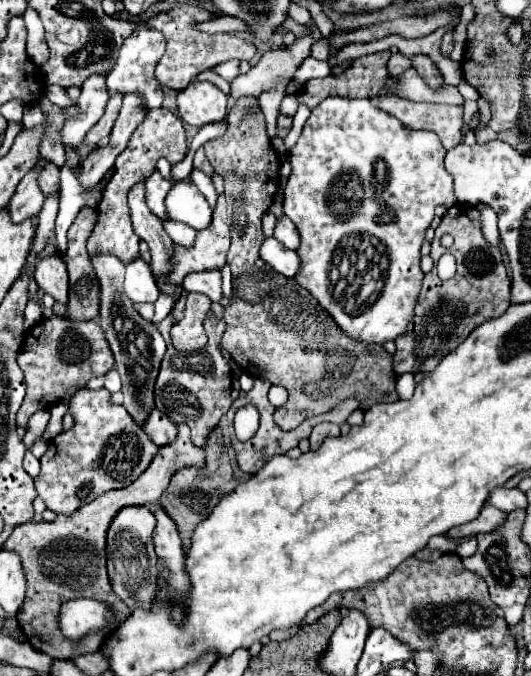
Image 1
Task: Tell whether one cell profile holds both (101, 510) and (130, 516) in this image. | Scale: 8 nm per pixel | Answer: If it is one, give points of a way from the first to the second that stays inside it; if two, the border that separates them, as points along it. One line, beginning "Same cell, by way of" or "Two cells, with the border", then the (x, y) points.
Two cells, with the border (106, 555), (106, 535), (111, 520), (114, 518), (115, 512), (118, 512), (119, 508), (127, 506), (149, 506), (152, 508)

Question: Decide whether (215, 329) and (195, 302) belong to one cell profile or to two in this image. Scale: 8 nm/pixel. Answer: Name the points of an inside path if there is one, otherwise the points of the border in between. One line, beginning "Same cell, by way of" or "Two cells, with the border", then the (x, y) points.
Two cells, with the border (173, 324), (170, 336), (175, 349), (181, 353), (198, 353), (208, 344), (208, 335), (204, 327), (204, 321), (211, 310)

